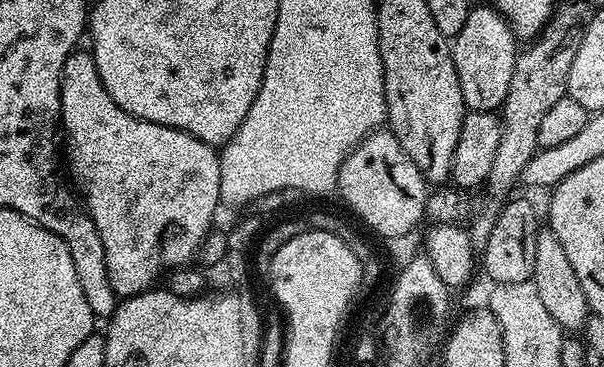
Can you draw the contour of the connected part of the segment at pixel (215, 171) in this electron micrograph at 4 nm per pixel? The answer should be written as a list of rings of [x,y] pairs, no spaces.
[[[76,49],[69,57],[65,57],[65,65],[61,69],[61,81],[59,82],[61,93],[61,127],[65,135],[65,159],[69,164],[69,175],[74,186],[81,192],[81,198],[91,214],[93,225],[97,225],[97,233],[101,233],[101,245],[105,245],[105,269],[109,275],[109,285],[115,290],[116,296],[139,295],[142,291],[150,291],[155,283],[164,278],[168,272],[175,268],[186,268],[191,258],[200,254],[203,243],[209,238],[215,219],[215,210],[220,210],[219,194],[221,193],[221,169],[219,168],[219,151],[211,147],[205,141],[193,137],[188,131],[178,131],[175,127],[166,127],[150,123],[144,119],[133,117],[109,97],[109,89],[101,81],[101,77],[95,68],[95,56],[87,49]]]

